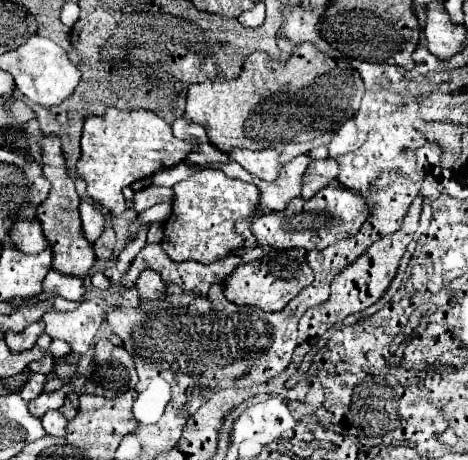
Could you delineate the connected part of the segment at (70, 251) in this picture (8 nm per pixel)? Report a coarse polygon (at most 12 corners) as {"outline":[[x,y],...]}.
{"outline":[[44,136],[50,196],[38,220],[52,268],[86,278],[96,260],[80,224],[60,138]]}

